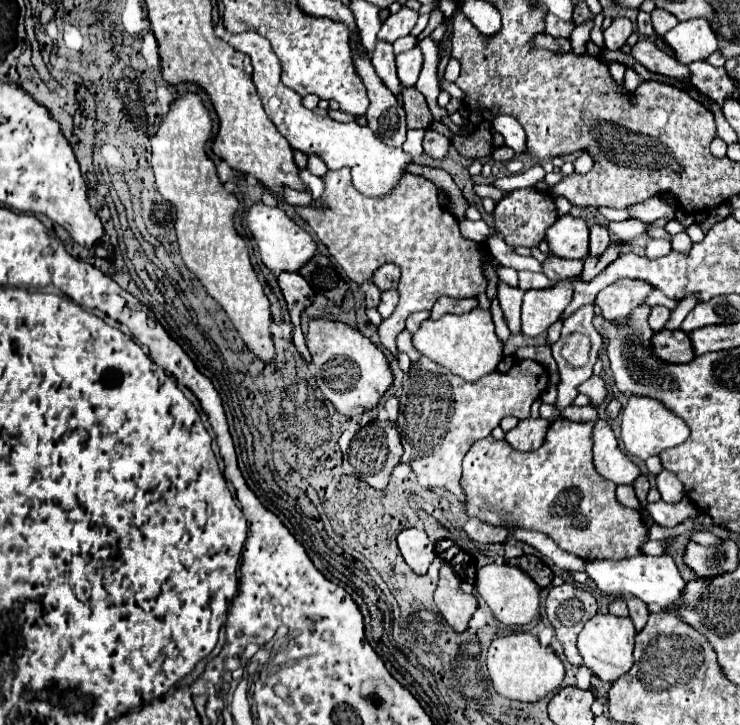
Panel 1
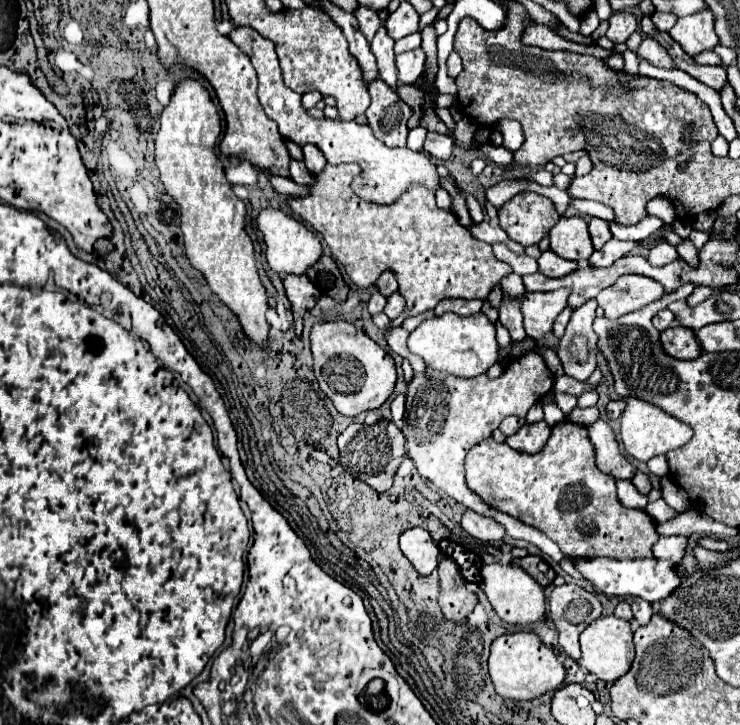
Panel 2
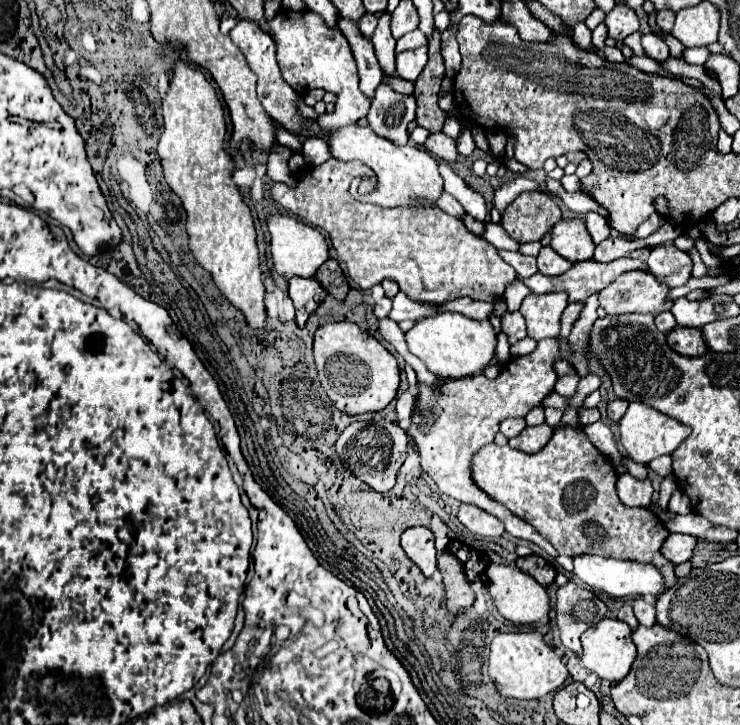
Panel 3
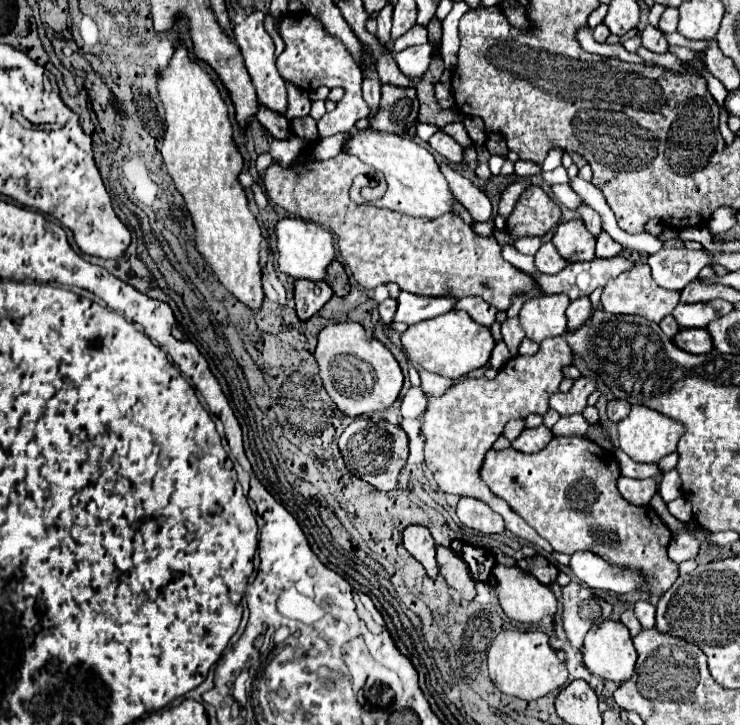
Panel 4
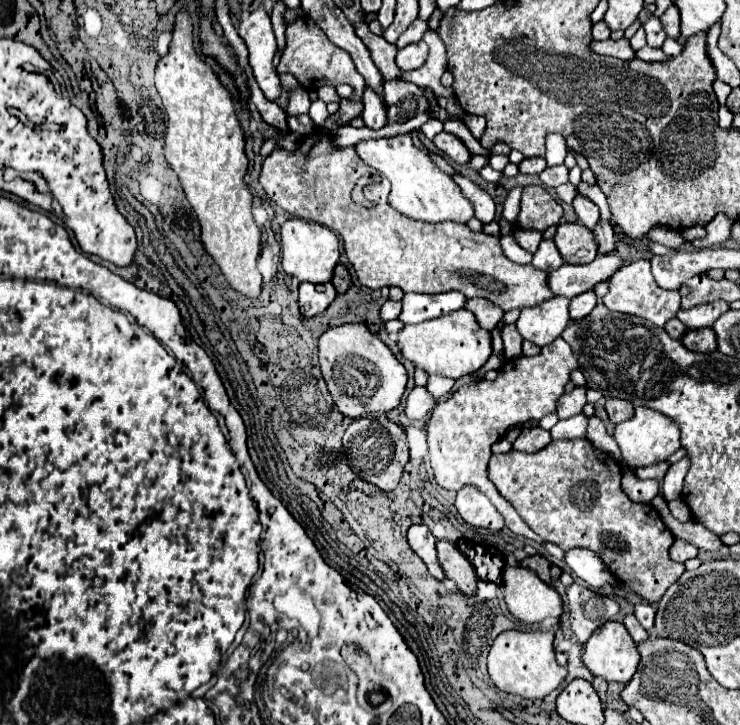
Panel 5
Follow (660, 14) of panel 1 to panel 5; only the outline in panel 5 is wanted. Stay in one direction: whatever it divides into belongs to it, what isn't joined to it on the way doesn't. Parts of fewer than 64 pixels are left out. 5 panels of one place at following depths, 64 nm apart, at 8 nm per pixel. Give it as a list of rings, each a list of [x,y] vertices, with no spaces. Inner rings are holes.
[[[670,6],[670,8],[660,16],[660,24],[662,24],[662,30],[664,30],[670,38],[680,36],[680,16],[678,16],[678,8],[676,8],[676,6]]]

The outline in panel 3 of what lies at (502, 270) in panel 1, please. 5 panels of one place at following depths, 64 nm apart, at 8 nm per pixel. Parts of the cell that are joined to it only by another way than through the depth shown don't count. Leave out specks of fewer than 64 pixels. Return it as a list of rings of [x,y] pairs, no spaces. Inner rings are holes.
[[[514,280],[512,284],[508,284],[506,292],[504,292],[504,300],[508,304],[508,310],[514,312],[520,308],[520,302],[530,294],[530,290],[520,282],[520,280]]]

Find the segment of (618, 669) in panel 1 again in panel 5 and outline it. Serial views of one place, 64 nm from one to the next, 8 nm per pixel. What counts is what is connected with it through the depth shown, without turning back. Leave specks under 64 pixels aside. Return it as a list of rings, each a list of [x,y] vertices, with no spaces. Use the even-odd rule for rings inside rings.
[[[622,622],[602,624],[584,644],[584,666],[604,680],[626,684],[632,680],[640,656],[636,642],[628,636]]]

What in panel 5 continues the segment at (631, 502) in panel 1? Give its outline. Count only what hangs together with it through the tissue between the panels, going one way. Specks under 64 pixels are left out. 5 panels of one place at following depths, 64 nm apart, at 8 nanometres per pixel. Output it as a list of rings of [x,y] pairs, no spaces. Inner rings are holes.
[[[632,472],[622,474],[622,490],[632,502],[648,504],[658,492],[660,492],[660,482],[658,480],[640,480]]]

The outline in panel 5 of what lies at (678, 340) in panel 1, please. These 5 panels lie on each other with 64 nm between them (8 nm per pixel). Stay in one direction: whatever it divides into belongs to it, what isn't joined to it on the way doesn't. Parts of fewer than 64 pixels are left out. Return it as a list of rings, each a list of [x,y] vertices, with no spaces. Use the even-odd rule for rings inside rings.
[[[700,328],[700,330],[688,330],[684,332],[684,336],[680,338],[680,342],[692,350],[692,352],[712,352],[718,348],[716,344],[716,336],[712,332],[712,328]]]

